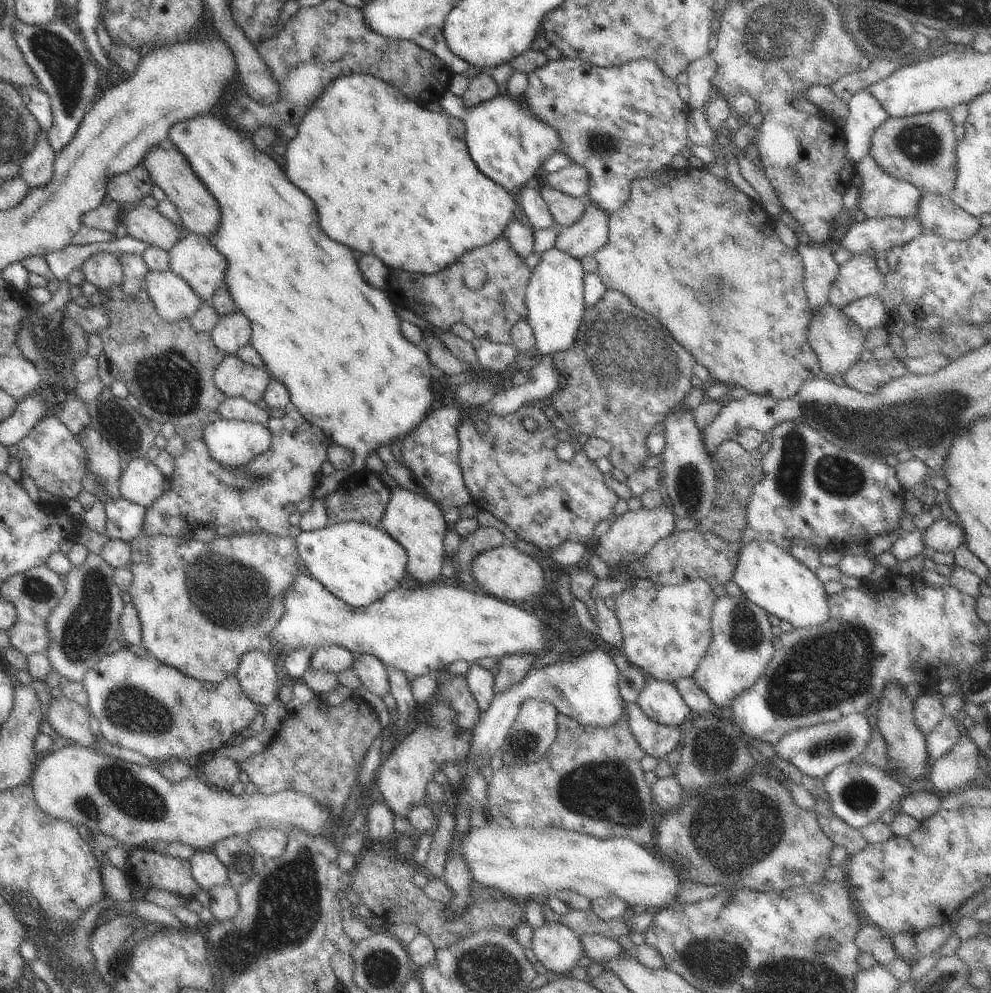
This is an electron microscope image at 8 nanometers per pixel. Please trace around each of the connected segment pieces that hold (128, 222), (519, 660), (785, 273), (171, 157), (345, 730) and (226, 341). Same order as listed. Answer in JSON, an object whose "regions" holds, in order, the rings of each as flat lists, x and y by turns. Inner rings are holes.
{"regions":[[[144,204,127,207,127,210,122,212,122,218,120,218,121,224,125,225,126,232,132,238,142,240,142,242,148,242,148,244,163,248,168,252,179,241,178,234,180,232,178,232,176,225,168,218,165,218,158,209,150,209]],[[518,653,505,656,499,664,498,675,495,676,494,690,496,693,507,691,510,687,522,682,522,679,533,668,538,660,537,654]],[[687,164,679,169,666,168,652,176,636,179,631,184,631,193,616,212,609,216,609,237,607,243,592,256,597,260,596,274,608,289,623,292,634,304,644,312,652,315,658,322,670,331,670,334,693,357,696,363,706,367,713,376,712,383,723,382,734,384,735,387,746,388,747,393,771,396,774,400,782,400,794,396,802,385,822,375,815,353,808,340,809,322,813,313,808,300,803,276,805,268,802,257,796,250,784,245,775,231,775,221,762,209,763,206,743,194,732,181,713,175,708,168,698,164]],[[158,144,152,148,147,155,141,160,141,165,145,168,154,184,161,188,166,193,167,199,174,203,178,214,181,216,183,226,185,226,190,233,197,233,198,235,212,234,220,224,220,210,218,210,218,203,214,196,194,176,194,172,190,170,186,158,172,150,172,148,164,148]],[[353,696,338,706,314,698,300,710,287,713,267,748,238,764,263,795,286,789,312,795,332,811,338,829,350,790,357,782,356,765,380,734,380,721,363,698]],[[240,311,220,317,218,324,210,333,216,348,227,355,249,344,251,339,251,320]]]}

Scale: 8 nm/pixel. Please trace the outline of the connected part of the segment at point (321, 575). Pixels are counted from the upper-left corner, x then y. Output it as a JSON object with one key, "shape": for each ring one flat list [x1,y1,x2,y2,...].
{"shape":[[346,521,315,531,302,531,297,549,309,573,334,596,353,607,367,607,398,588,407,573,406,549,380,527]]}

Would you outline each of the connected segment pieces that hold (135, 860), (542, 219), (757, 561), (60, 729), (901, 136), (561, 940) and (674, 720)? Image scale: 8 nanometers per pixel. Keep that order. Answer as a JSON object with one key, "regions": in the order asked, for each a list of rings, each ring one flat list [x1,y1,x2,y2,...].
{"regions":[[[144,845,128,848,128,861,123,871,130,884,135,881,138,886,147,890,145,898,148,898,150,889,156,889,183,896,186,900,192,900,196,899,196,894,201,889,199,882,196,882,192,876,189,860,168,856,154,849,147,849]],[[524,187,517,193,516,200,534,231,558,226,546,201,539,195,539,188]],[[752,541,747,545,742,545,732,580,738,584,741,592,748,600,763,608,768,614,774,614,781,621,789,622,795,629,817,627,830,620,827,601,828,595,826,594,824,585,816,577,816,573,806,568,790,552,780,548,777,544,764,541]],[[64,696,60,699,54,697,48,705,45,716,47,716,47,723,52,725,58,737,62,736,72,743,78,743,96,750,94,745,96,742,95,735,92,734,92,730,89,727,90,714,83,706]],[[947,111,922,113,913,117,887,119,874,131,870,139,869,155,880,168,896,180,908,181,925,192,947,195,957,177,957,138,954,123]],[[550,921,539,926,531,938,536,960,559,976,568,976,583,956,579,936,567,926]],[[647,677,637,698,640,708,656,722,685,728,695,717,673,682]]]}

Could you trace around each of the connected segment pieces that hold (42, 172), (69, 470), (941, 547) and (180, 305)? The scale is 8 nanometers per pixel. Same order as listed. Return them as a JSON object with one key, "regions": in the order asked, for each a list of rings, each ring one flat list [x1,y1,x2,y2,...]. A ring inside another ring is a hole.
{"regions":[[[40,131,34,148,20,166,20,177,32,189,46,186,53,175,53,166,57,152,52,148,46,131]],[[57,416,41,420,16,448,21,460,20,468,34,480,38,488,44,488,60,498,78,500,78,494,83,490,81,480,87,469,87,454,79,439]],[[945,519,934,521,922,533,928,552,952,553,962,543,965,544,965,531,962,526,952,525]],[[170,269,149,270,145,276,144,287,158,314,166,322,190,318,203,303,190,285]]]}

